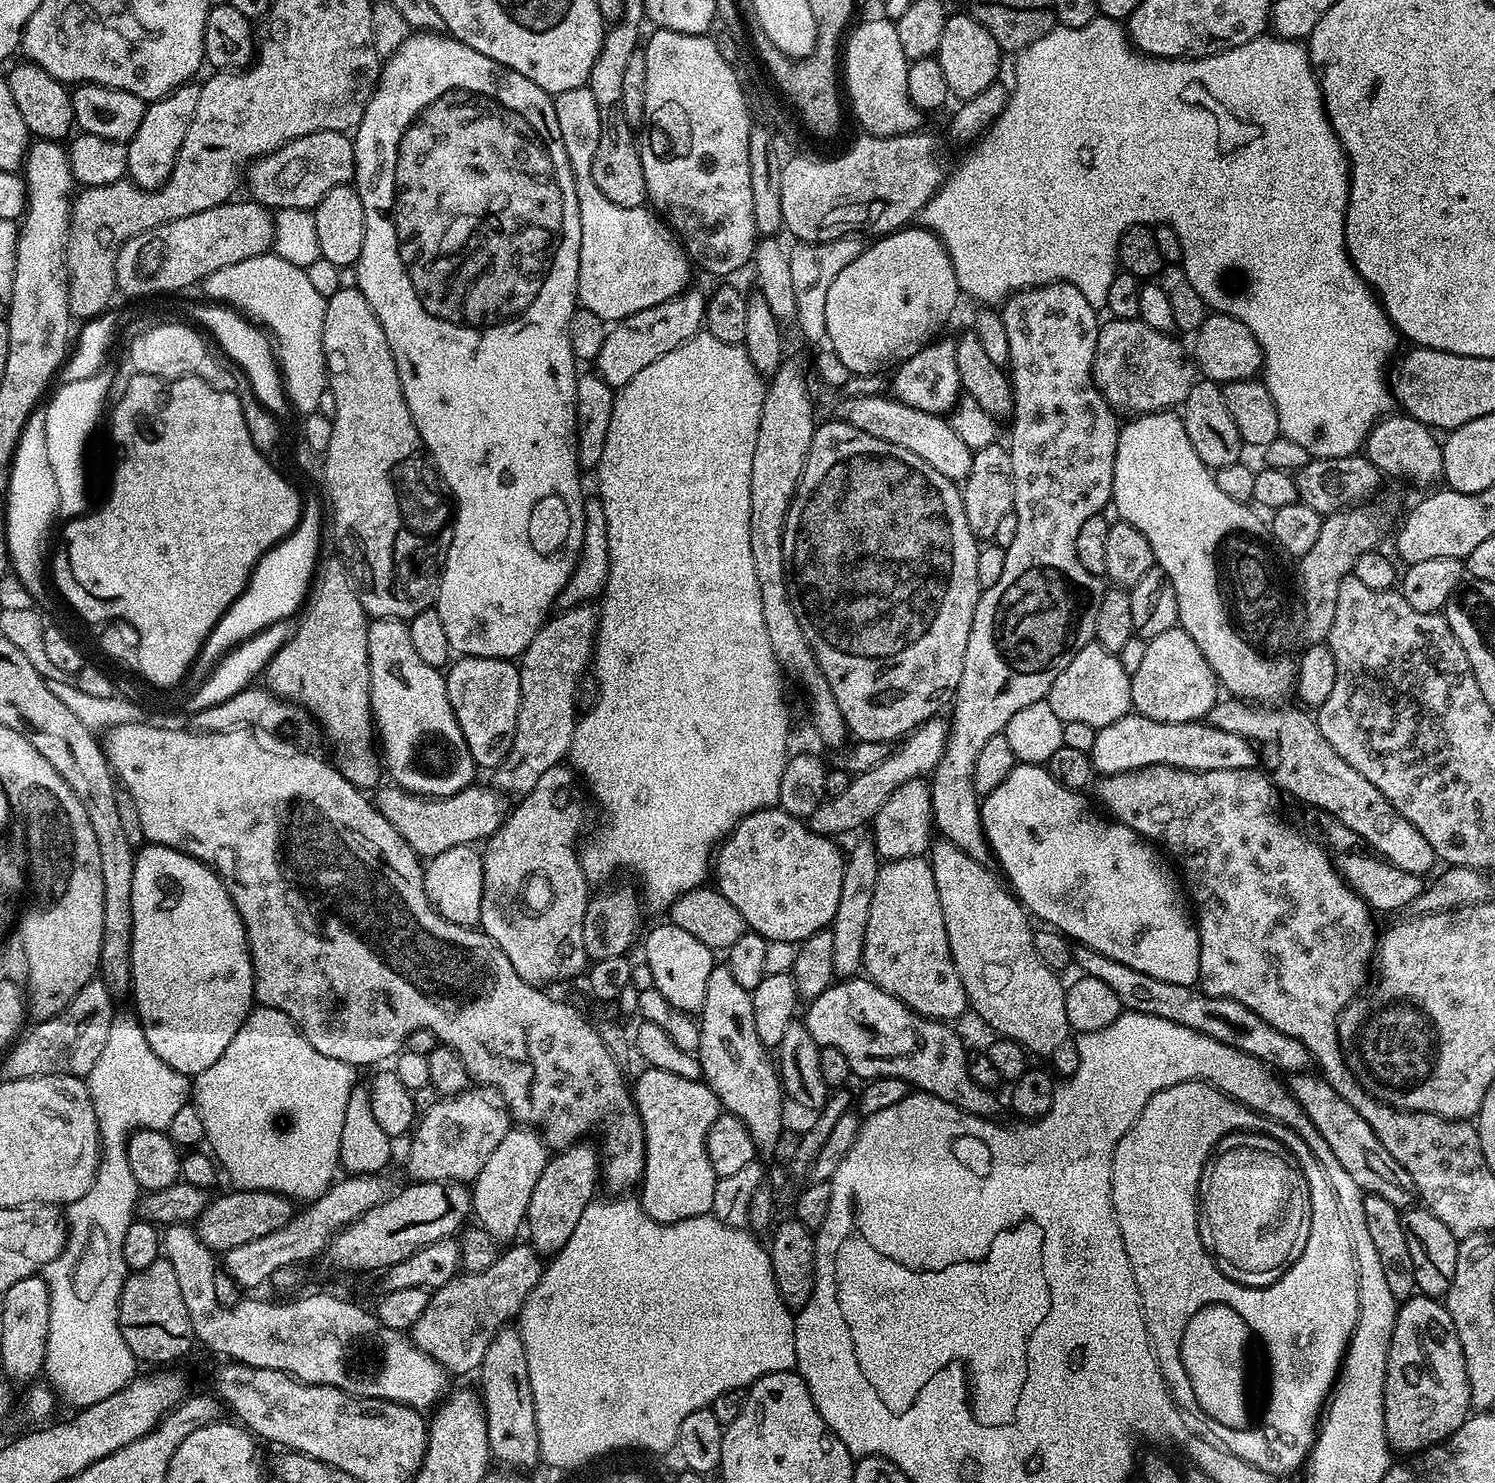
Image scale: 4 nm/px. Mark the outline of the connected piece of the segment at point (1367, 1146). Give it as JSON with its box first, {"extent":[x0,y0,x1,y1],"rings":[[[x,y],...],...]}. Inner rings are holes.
{"extent":[1286,1074,1416,1210],"rings":[[[1296,1074],[1287,1081],[1286,1087],[1300,1103],[1300,1109],[1314,1122],[1316,1135],[1325,1148],[1338,1158],[1338,1162],[1348,1173],[1349,1180],[1365,1193],[1380,1195],[1399,1210],[1404,1210],[1413,1203],[1416,1187],[1410,1174],[1388,1153],[1386,1146],[1378,1140],[1378,1134],[1370,1130],[1370,1122],[1328,1085],[1319,1074]]]}

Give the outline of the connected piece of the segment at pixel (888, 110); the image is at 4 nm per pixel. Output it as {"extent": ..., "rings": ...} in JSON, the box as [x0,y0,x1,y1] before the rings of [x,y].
{"extent":[842,18,922,136],"rings":[[[888,18],[868,20],[865,24],[857,23],[847,33],[846,43],[842,48],[842,80],[848,83],[846,100],[852,103],[852,112],[861,124],[863,131],[870,136],[901,136],[904,132],[915,132],[921,127],[922,113],[919,108],[910,102],[910,94],[906,88],[906,74],[909,60],[904,53],[901,39],[895,23]]]}

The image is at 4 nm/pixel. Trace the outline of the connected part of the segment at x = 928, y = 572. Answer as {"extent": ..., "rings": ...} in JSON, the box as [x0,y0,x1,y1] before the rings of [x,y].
{"extent":[782,418,982,742],"rings":[[[834,418],[830,422],[821,423],[812,435],[804,473],[788,507],[782,534],[784,577],[788,583],[794,618],[798,618],[798,626],[802,626],[802,634],[806,634],[806,642],[814,650],[814,658],[822,674],[826,682],[830,682],[830,690],[834,690],[834,702],[838,702],[838,710],[842,710],[842,718],[846,718],[849,733],[857,741],[896,742],[933,719],[939,713],[936,711],[956,695],[956,687],[962,678],[962,662],[966,658],[966,642],[970,642],[970,626],[974,622],[974,610],[982,591],[978,580],[981,545],[970,530],[970,522],[966,522],[960,488],[953,481],[900,446],[880,441],[839,419]]]}

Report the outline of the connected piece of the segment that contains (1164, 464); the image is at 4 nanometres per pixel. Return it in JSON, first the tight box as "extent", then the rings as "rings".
{"extent":[1111,410,1298,706],"rings":[[[1168,410],[1163,414],[1148,412],[1144,415],[1137,415],[1135,418],[1129,419],[1129,424],[1123,425],[1120,437],[1118,438],[1118,450],[1114,458],[1114,478],[1112,479],[1112,498],[1111,503],[1116,504],[1116,516],[1124,520],[1130,526],[1140,528],[1142,534],[1146,534],[1146,542],[1150,544],[1154,550],[1154,558],[1156,564],[1162,571],[1168,575],[1170,582],[1176,591],[1176,601],[1178,602],[1178,614],[1176,619],[1179,627],[1186,630],[1186,634],[1190,634],[1190,638],[1194,638],[1194,642],[1198,642],[1198,650],[1202,650],[1202,654],[1206,654],[1206,662],[1210,662],[1210,666],[1214,670],[1217,681],[1222,685],[1225,693],[1231,694],[1233,697],[1239,698],[1245,702],[1255,702],[1260,706],[1280,706],[1283,705],[1283,700],[1293,695],[1296,687],[1296,670],[1298,660],[1295,655],[1291,656],[1287,652],[1288,643],[1291,642],[1292,636],[1284,628],[1277,626],[1281,617],[1276,613],[1278,608],[1289,607],[1290,601],[1287,598],[1282,598],[1282,584],[1278,584],[1278,578],[1290,578],[1289,573],[1284,567],[1286,561],[1285,553],[1281,552],[1280,547],[1276,545],[1276,539],[1272,536],[1272,529],[1259,516],[1259,511],[1251,512],[1248,509],[1249,505],[1243,500],[1235,500],[1229,494],[1224,494],[1216,485],[1216,478],[1213,469],[1208,468],[1202,462],[1202,458],[1198,458],[1198,454],[1190,448],[1190,438],[1186,434],[1186,426],[1184,425],[1183,415],[1177,414],[1175,411]]]}

